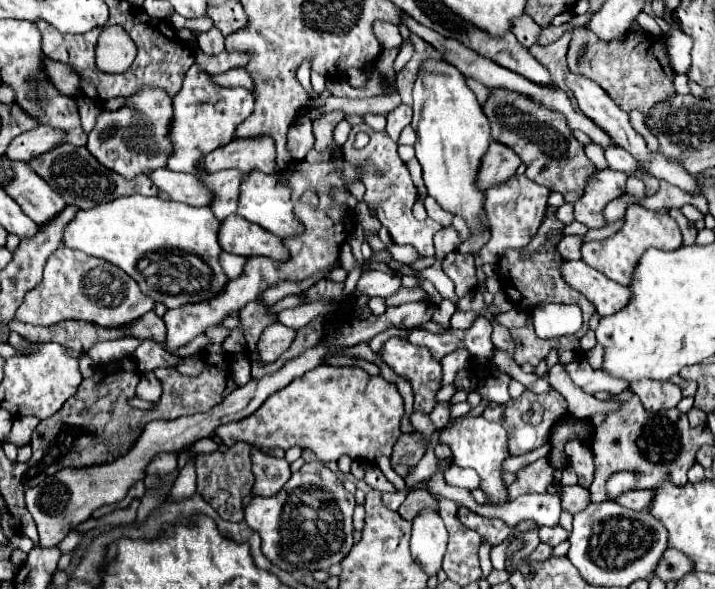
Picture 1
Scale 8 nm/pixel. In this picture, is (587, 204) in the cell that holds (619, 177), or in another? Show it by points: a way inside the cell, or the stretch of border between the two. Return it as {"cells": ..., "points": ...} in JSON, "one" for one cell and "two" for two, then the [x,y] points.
{"cells":"one","points":[[591,198]]}

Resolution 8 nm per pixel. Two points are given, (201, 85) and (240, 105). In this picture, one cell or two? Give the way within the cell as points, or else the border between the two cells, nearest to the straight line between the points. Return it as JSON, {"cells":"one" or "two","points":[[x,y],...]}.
{"cells":"one","points":[[233,100]]}

